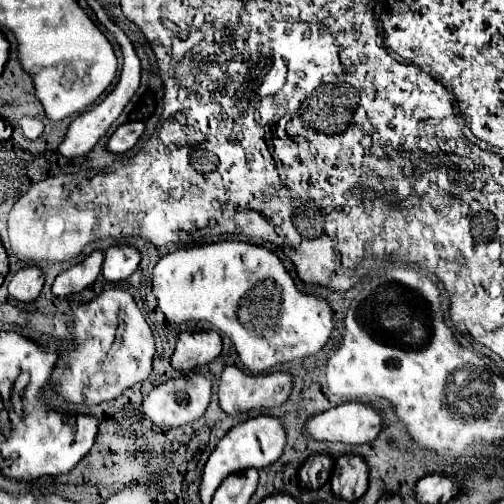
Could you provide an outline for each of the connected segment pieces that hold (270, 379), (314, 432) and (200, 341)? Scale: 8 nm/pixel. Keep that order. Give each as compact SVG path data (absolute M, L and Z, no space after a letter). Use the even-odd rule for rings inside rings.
M226 366L220 378L220 386L218 386L218 398L220 398L220 406L226 414L236 416L240 412L248 412L248 410L256 410L256 408L274 408L274 406L282 406L294 386L294 376L286 370L278 370L278 372L268 372L268 374L246 374L242 372L238 366Z
M346 402L308 420L308 436L326 442L364 444L382 430L384 414L362 402Z
M216 330L180 332L176 350L172 354L172 366L176 370L192 370L212 362L222 352L222 340Z

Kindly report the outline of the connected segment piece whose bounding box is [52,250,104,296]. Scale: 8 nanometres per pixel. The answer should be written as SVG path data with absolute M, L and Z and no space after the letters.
M100 250L92 252L80 264L76 264L76 266L64 270L62 274L58 274L54 284L52 284L52 292L56 296L68 296L68 294L80 292L86 286L94 284L94 280L98 278L98 274L102 270L102 260L104 260L104 254Z

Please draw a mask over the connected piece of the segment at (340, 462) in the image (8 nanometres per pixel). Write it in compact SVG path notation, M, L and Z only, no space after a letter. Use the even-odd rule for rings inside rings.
M344 454L336 458L330 484L332 492L344 500L360 498L368 488L368 464L364 464L364 456Z

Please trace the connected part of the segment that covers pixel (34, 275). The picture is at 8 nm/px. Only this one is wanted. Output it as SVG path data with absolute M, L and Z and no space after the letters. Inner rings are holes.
M26 266L12 276L12 280L8 284L8 292L20 302L32 302L38 298L42 286L44 286L42 268Z

